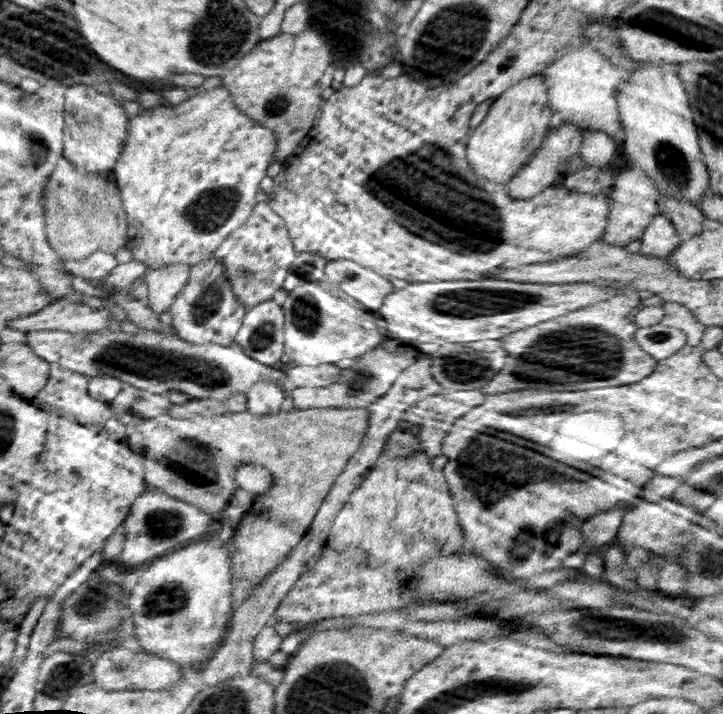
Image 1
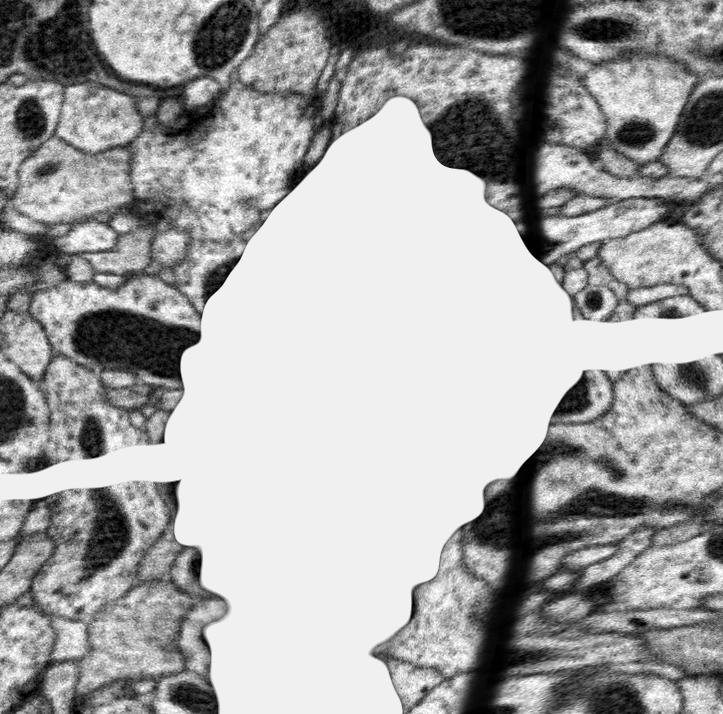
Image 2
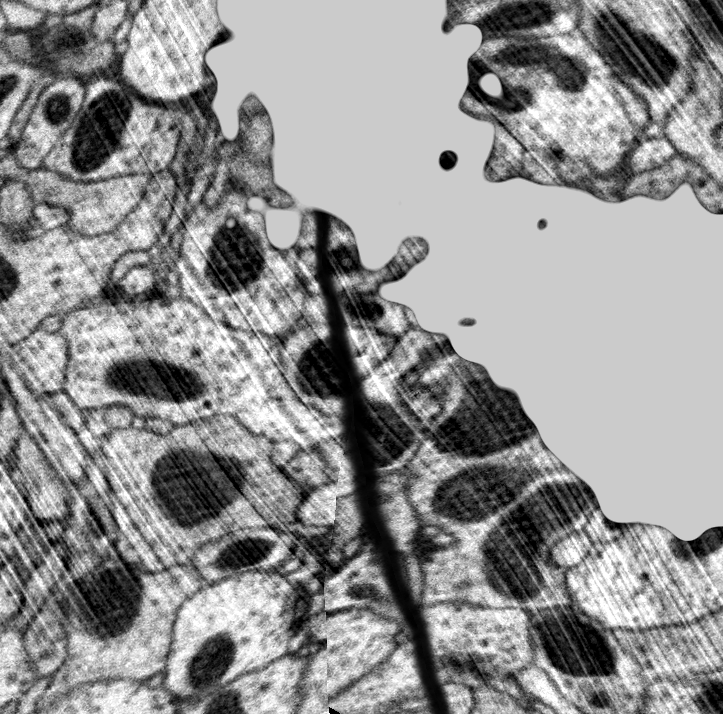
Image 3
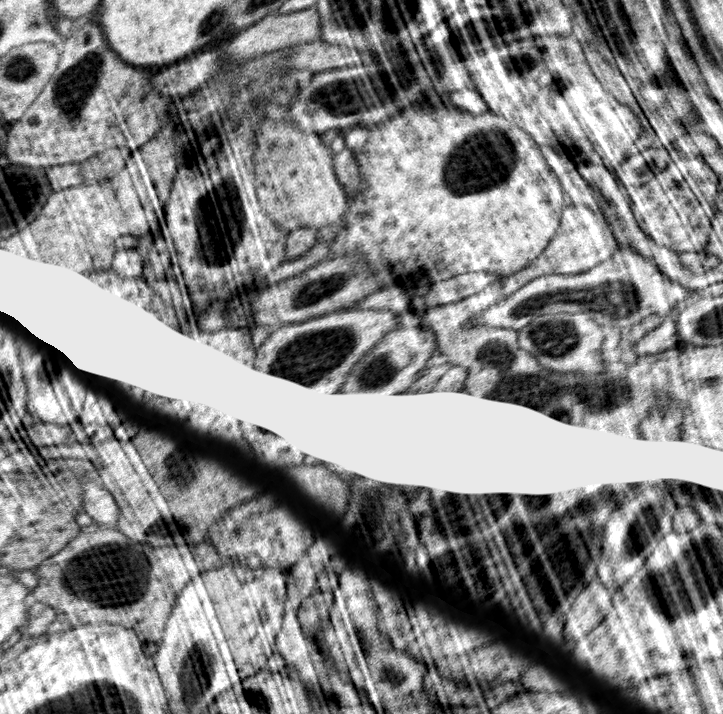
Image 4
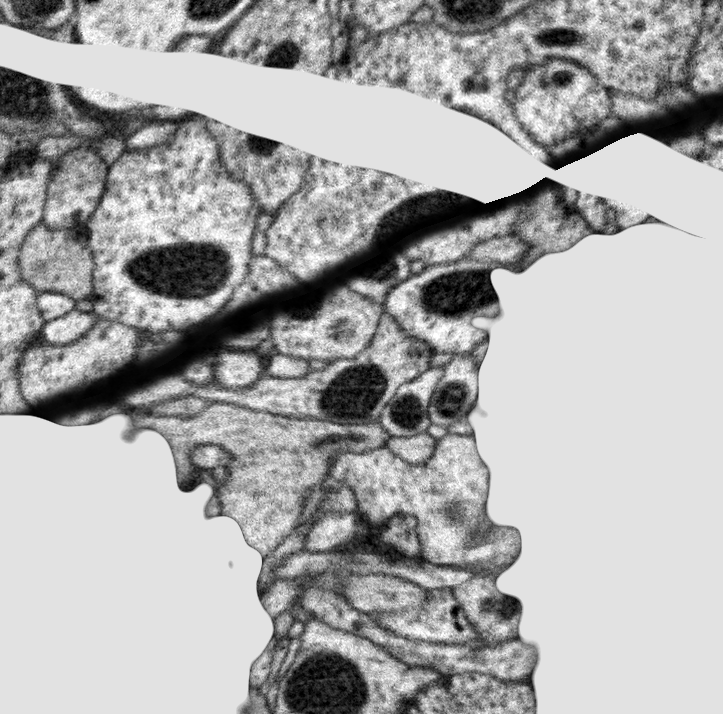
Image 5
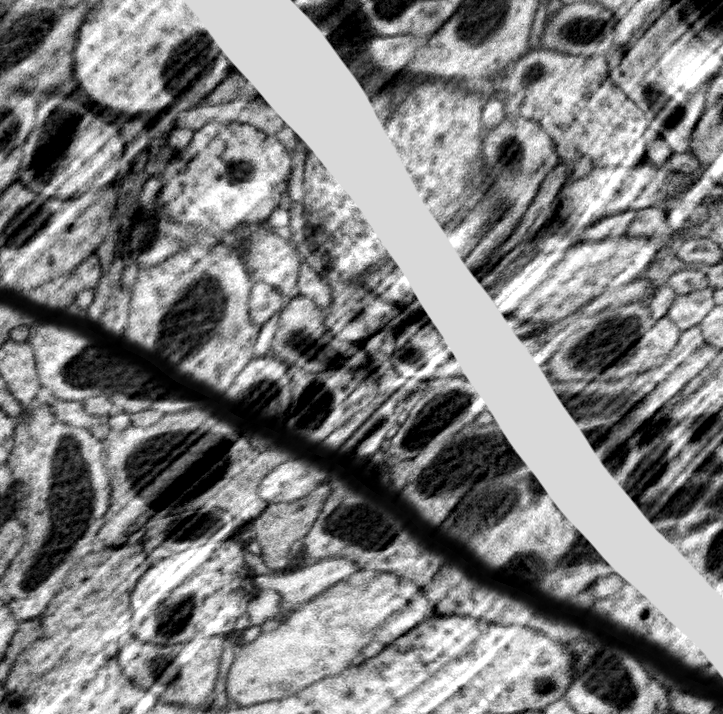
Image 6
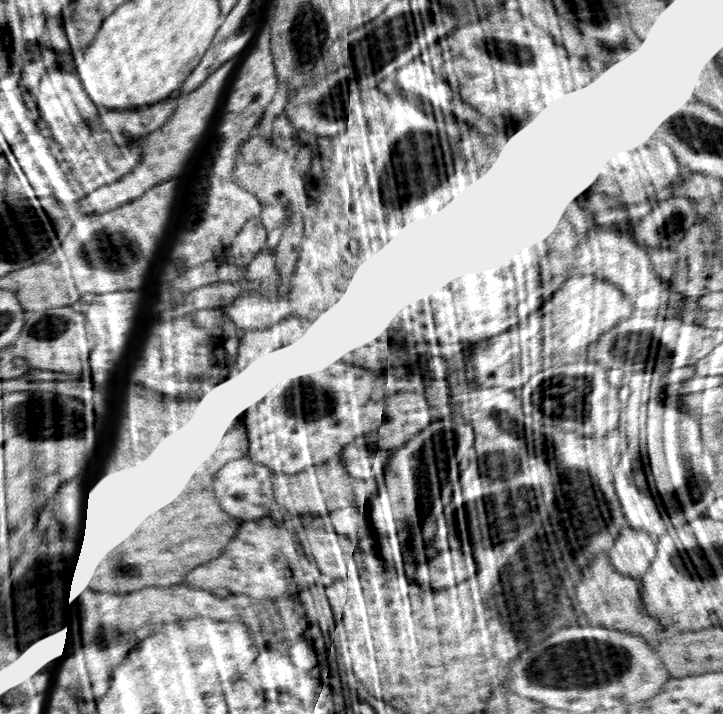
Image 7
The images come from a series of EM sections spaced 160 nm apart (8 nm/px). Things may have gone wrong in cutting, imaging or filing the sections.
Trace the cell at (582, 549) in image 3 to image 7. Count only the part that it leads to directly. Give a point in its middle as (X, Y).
(636, 549)

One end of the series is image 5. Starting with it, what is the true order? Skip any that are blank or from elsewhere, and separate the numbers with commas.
5, 1, 2, 6, 3, 4, 7

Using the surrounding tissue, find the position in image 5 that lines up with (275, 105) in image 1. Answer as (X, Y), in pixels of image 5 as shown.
(283, 54)

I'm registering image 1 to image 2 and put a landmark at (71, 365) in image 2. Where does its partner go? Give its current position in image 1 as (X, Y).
(70, 385)

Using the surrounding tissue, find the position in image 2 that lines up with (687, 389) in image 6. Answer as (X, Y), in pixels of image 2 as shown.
(648, 441)

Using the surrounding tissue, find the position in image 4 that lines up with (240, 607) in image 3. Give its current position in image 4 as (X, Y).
(230, 598)

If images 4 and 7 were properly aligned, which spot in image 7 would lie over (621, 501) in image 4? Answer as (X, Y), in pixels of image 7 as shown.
(636, 490)

